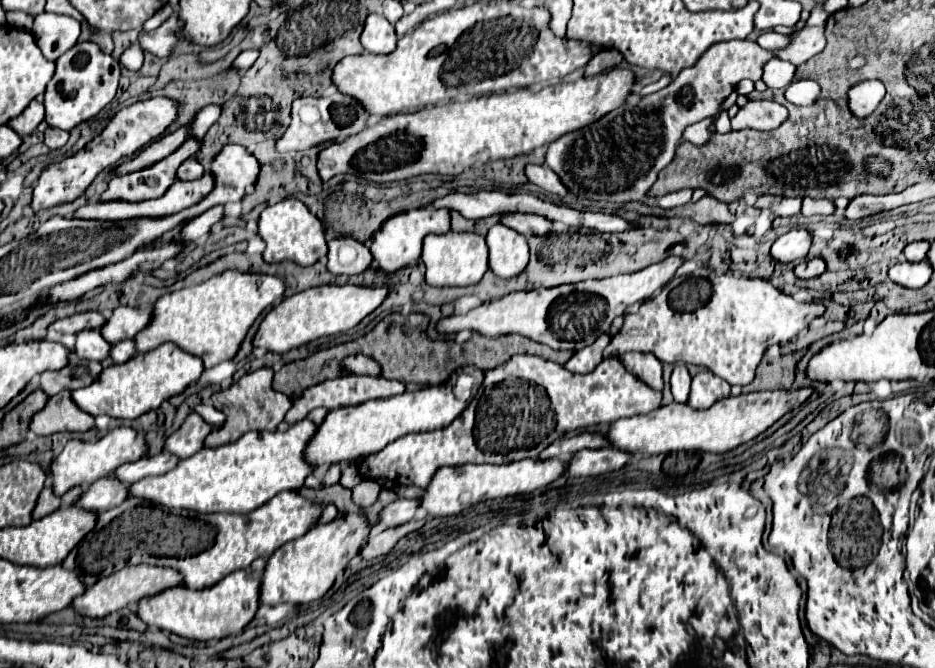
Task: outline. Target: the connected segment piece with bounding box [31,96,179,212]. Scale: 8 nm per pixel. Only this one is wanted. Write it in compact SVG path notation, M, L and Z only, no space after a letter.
M149 98L143 102L135 102L123 110L119 110L113 120L107 124L107 128L91 140L83 150L79 150L75 156L65 158L59 164L51 164L47 170L43 170L41 178L37 180L37 186L33 190L33 212L39 212L41 208L51 208L61 202L71 202L79 196L79 192L73 190L85 190L93 178L105 170L107 166L113 166L123 156L131 156L151 140L159 138L175 120L179 118L179 102L171 98Z

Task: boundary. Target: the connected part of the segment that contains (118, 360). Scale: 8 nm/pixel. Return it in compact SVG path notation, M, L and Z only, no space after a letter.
M123 340L123 342L119 342L119 344L115 344L113 346L113 350L111 350L111 360L115 362L115 364L123 364L123 362L127 362L129 358L133 358L135 356L135 346L133 346L133 340Z

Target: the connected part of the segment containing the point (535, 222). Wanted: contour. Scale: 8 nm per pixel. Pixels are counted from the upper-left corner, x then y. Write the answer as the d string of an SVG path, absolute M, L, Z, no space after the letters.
M501 214L501 224L511 226L511 230L517 230L523 236L543 236L551 230L551 222L539 218L537 214Z

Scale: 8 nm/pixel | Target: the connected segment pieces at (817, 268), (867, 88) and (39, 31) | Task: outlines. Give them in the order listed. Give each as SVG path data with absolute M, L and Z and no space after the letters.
M813 258L813 260L803 260L801 264L797 264L795 274L801 278L811 278L811 276L819 276L823 270L825 270L825 260Z
M865 80L865 82L855 84L847 92L847 106L851 114L865 118L877 108L883 96L885 96L885 86L879 80Z
M43 12L35 18L31 34L35 36L35 42L41 48L43 56L57 60L61 54L75 46L81 34L81 24L75 18L63 14Z

